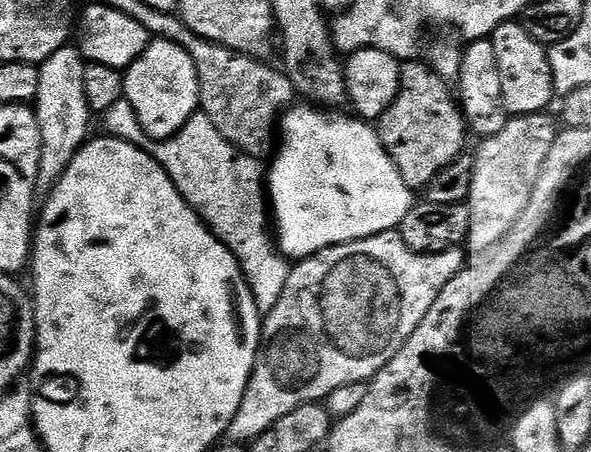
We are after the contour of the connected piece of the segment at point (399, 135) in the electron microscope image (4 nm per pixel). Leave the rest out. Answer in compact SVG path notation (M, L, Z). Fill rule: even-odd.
M421 60L401 62L400 91L376 122L378 137L384 143L392 163L400 171L400 179L412 191L425 190L426 184L433 179L448 163L463 156L468 138L466 120L462 118L462 107L445 80L439 77Z

